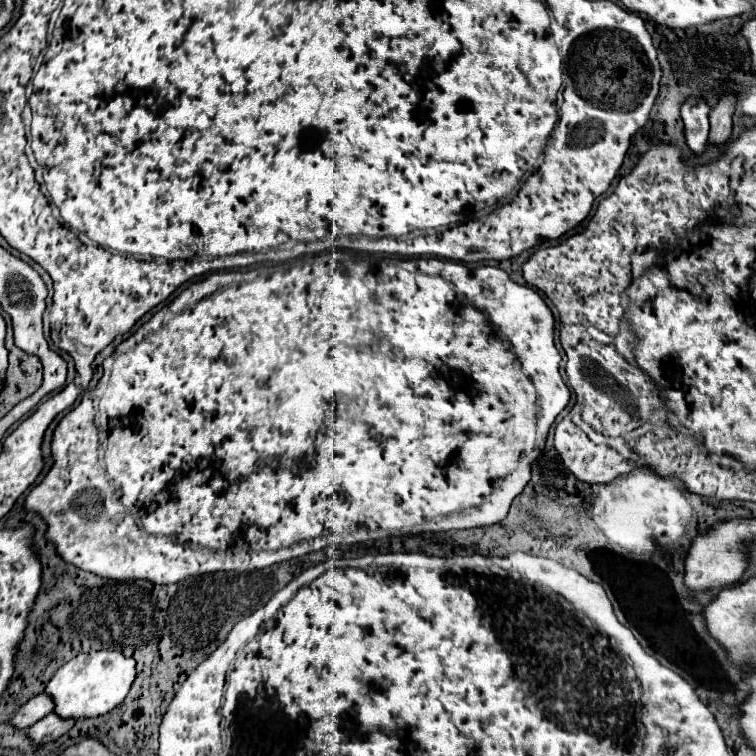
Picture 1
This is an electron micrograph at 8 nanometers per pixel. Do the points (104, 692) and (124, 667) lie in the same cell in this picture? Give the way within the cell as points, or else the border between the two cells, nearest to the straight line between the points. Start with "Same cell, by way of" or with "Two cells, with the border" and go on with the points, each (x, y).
Same cell, by way of (112, 679)

